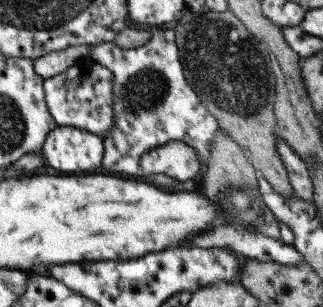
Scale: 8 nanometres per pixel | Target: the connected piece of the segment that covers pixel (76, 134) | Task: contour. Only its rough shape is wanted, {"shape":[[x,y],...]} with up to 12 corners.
{"shape":[[56,126],[41,153],[48,171],[101,167],[104,140]]}

